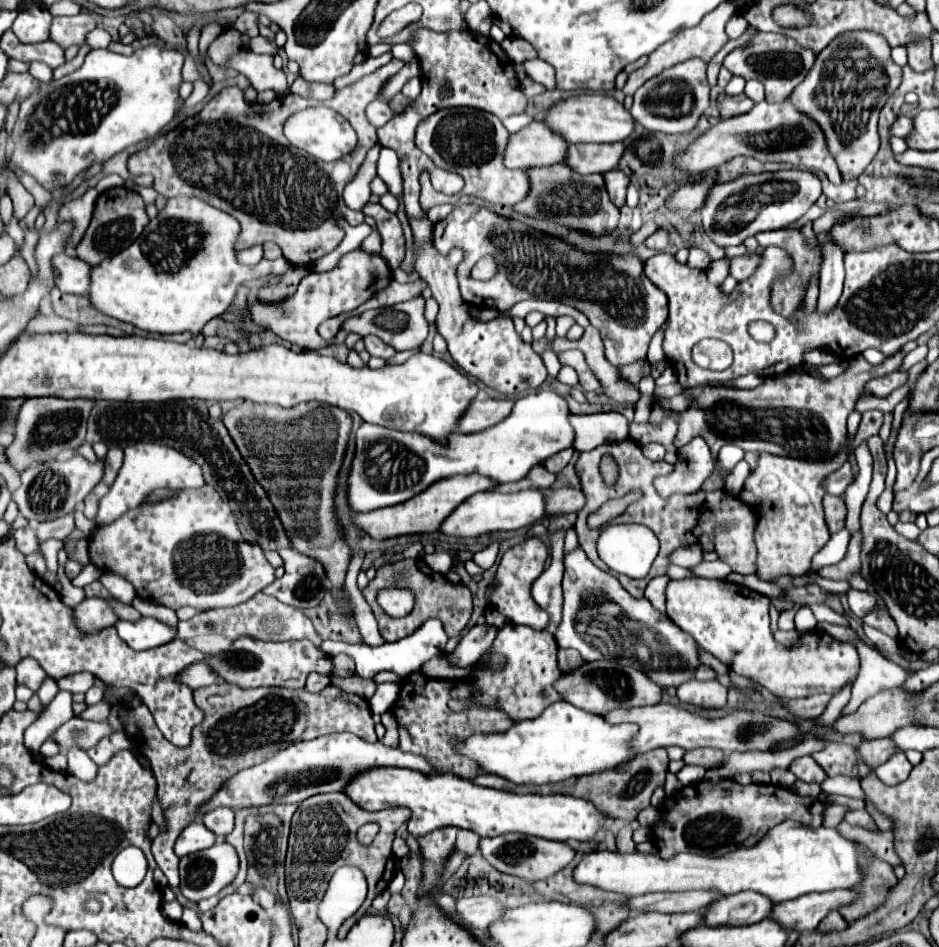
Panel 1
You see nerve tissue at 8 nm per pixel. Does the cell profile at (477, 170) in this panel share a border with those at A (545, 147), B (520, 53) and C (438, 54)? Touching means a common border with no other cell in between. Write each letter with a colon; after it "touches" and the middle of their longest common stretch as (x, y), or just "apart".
A: touches (504, 157)
B: apart
C: touches (447, 108)

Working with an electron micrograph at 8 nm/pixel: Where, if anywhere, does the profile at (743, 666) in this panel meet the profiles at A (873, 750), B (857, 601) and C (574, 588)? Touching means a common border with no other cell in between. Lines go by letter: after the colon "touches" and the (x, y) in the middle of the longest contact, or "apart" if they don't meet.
A: apart
B: apart
C: touches (682, 630)

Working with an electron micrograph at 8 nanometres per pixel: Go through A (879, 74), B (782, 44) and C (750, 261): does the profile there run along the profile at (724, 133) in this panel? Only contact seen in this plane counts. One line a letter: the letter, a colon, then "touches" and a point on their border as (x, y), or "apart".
A: touches (822, 132)
B: touches (776, 102)
C: apart

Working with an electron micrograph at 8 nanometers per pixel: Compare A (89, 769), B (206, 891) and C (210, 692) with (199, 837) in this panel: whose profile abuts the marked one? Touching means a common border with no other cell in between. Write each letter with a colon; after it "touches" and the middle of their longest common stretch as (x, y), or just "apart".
A: apart
B: touches (198, 850)
C: touches (178, 836)

